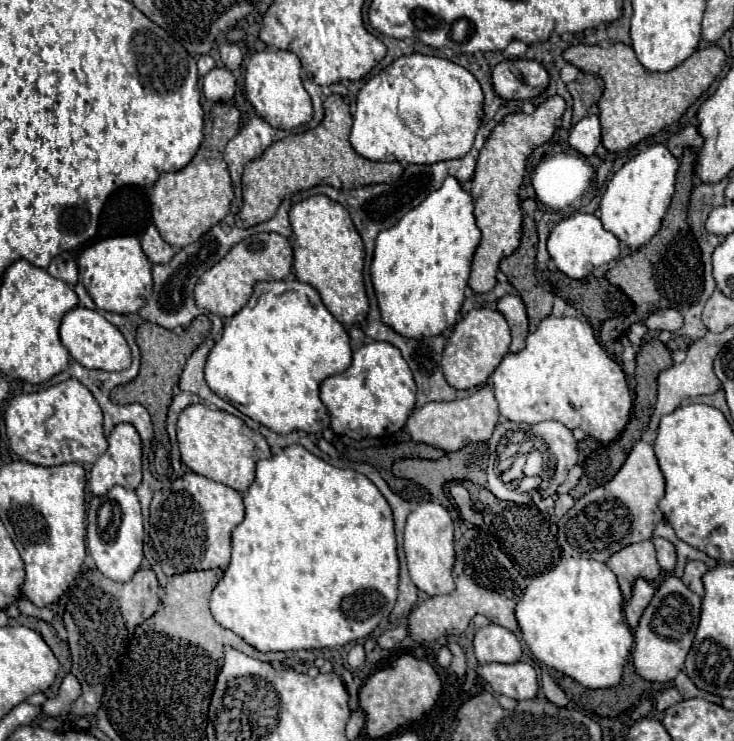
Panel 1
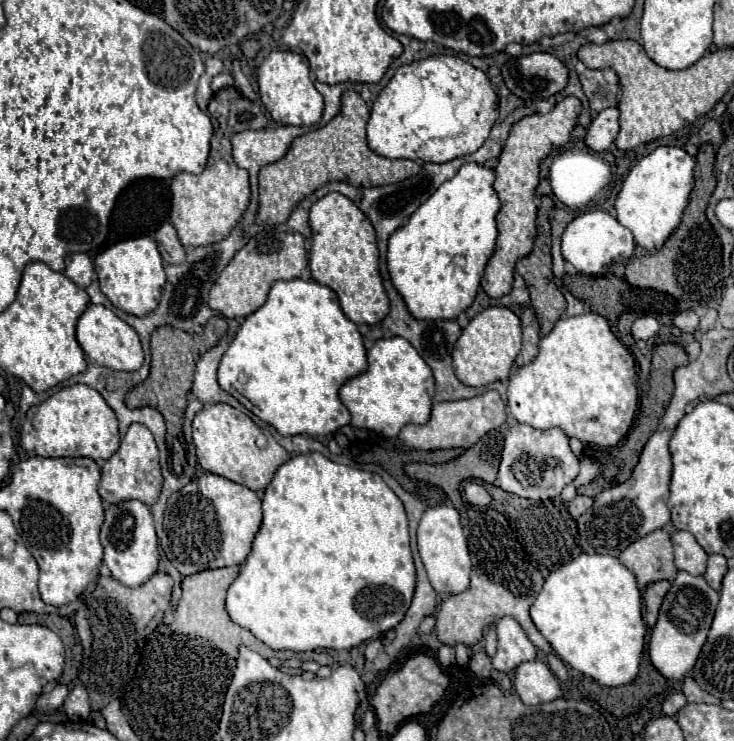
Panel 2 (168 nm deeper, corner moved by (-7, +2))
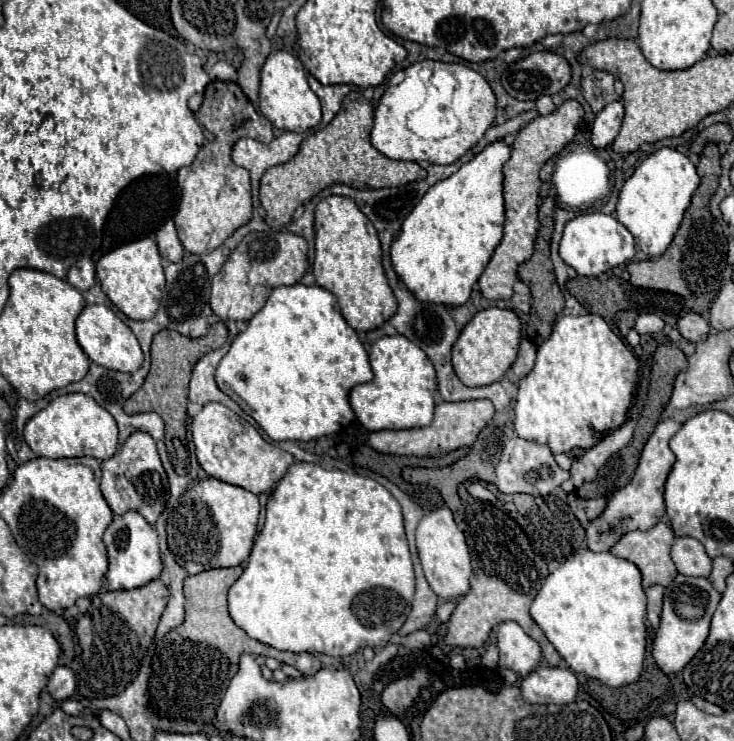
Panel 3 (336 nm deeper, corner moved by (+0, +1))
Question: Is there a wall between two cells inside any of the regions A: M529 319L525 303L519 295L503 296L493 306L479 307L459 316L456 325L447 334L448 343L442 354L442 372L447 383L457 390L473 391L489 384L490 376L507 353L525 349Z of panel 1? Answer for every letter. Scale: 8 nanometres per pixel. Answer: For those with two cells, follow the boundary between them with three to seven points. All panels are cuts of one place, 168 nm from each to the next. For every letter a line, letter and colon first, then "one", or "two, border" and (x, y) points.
A: two, border (494, 307), (502, 315), (508, 326), (511, 336), (509, 352)

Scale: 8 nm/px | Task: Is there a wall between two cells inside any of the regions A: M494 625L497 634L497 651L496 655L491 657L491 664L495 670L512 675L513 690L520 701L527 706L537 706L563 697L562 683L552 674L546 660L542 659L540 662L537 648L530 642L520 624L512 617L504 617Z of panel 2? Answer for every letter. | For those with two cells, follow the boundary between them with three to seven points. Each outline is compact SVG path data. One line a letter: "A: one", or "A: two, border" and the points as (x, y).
A: two, border (538, 657), (522, 661), (512, 671), (512, 674)

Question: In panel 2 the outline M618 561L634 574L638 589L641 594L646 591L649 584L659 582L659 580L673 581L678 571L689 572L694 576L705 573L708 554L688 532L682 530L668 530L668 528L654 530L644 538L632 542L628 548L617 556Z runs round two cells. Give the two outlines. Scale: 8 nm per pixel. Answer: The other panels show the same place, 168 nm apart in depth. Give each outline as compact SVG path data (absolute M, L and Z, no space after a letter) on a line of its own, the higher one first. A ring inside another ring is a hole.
M668 528L654 530L632 542L617 557L634 574L641 594L653 582L673 581L679 571L674 564L671 532Z
M672 530L671 542L673 545L674 564L679 571L689 572L694 576L705 573L708 554L688 532Z

